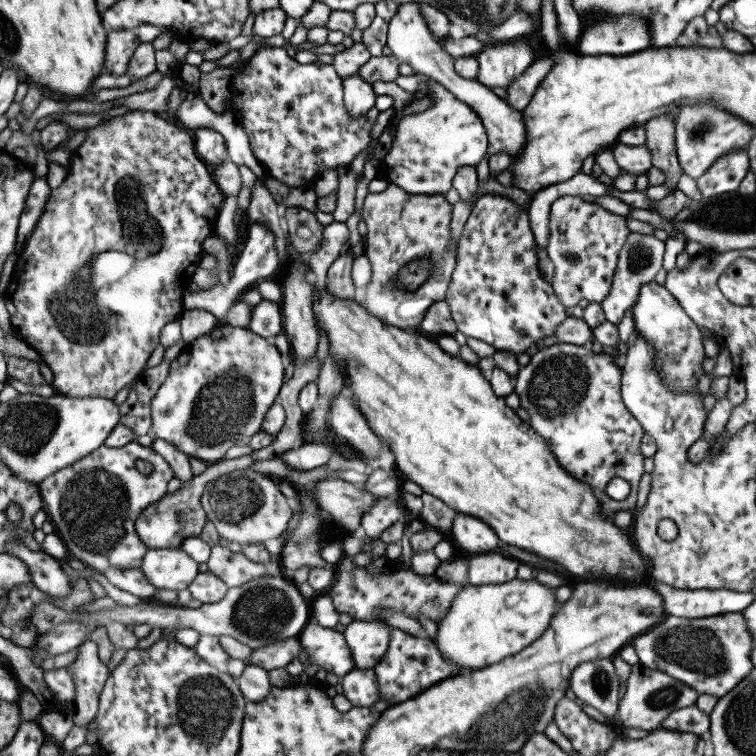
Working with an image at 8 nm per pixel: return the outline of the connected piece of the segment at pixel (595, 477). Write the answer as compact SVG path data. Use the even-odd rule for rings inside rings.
M555 343L538 349L525 367L513 378L519 408L529 415L529 425L549 446L559 466L577 480L593 489L602 514L634 510L637 482L643 470L639 443L643 435L640 424L633 419L620 398L619 365L611 355L594 354L588 346ZM611 478L622 478L629 484L629 495L617 502L605 494Z

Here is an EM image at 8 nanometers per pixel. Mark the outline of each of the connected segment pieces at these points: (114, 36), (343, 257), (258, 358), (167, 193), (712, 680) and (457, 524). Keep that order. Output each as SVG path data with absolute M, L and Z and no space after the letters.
M111 31L106 36L105 59L103 59L102 72L111 76L123 76L127 70L127 62L139 45L136 31Z
M350 251L338 253L327 269L324 288L339 300L353 299L353 283L350 277L353 259Z
M219 323L209 333L186 343L177 357L169 362L165 381L150 401L150 434L206 464L218 462L229 448L241 442L247 443L251 436L262 431L261 422L267 410L278 401L278 392L283 384L281 356L272 341L247 327Z
M129 109L121 116L113 116L101 121L97 127L86 129L86 132L85 139L71 153L66 178L57 188L50 189L43 212L16 256L13 274L2 298L9 313L12 333L33 348L41 361L45 362L53 374L50 387L55 393L75 398L99 396L111 400L117 391L133 384L137 375L144 370L151 351L158 345L161 328L167 322L177 319L184 310L183 293L191 284L193 270L199 266L203 240L209 240L214 234L215 220L224 196L213 180L210 169L196 155L191 132L160 118L156 111Z
M739 612L700 619L665 615L661 622L631 642L641 665L668 674L695 689L697 694L707 693L717 699L731 691L753 669L749 660L753 638Z
M457 513L450 528L451 536L458 548L472 554L495 551L497 536L487 524L477 518Z

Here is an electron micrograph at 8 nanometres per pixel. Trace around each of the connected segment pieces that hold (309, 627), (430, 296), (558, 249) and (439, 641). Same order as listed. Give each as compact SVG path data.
M309 619L297 638L300 652L305 652L309 659L306 667L309 673L329 672L342 677L354 668L347 644L339 631L323 628Z
M391 183L383 192L369 191L365 195L360 217L366 225L363 255L369 261L371 277L365 285L365 297L358 304L367 314L389 326L414 331L418 329L427 308L434 302L443 301L457 261L457 242L451 240L449 232L451 209L452 204L445 200L444 194L409 194Z
M561 195L551 203L547 230L549 235L544 249L553 264L549 284L561 305L570 308L581 298L600 304L609 294L618 252L630 232L626 216L612 214L594 201Z
M517 576L501 584L483 584L473 586L465 584L455 594L447 614L437 622L437 633L432 639L444 660L455 663L467 671L483 668L499 662L503 658L515 655L522 648L529 646L545 632L553 612L558 608L555 594L551 588L539 584L537 580L519 580Z

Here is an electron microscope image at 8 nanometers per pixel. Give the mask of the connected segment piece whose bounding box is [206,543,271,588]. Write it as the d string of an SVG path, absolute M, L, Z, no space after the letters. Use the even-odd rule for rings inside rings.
M219 543L210 548L206 565L211 574L223 581L225 588L237 587L251 579L257 579L257 577L271 577L261 563L247 559L243 553L231 552L227 547L220 546Z

